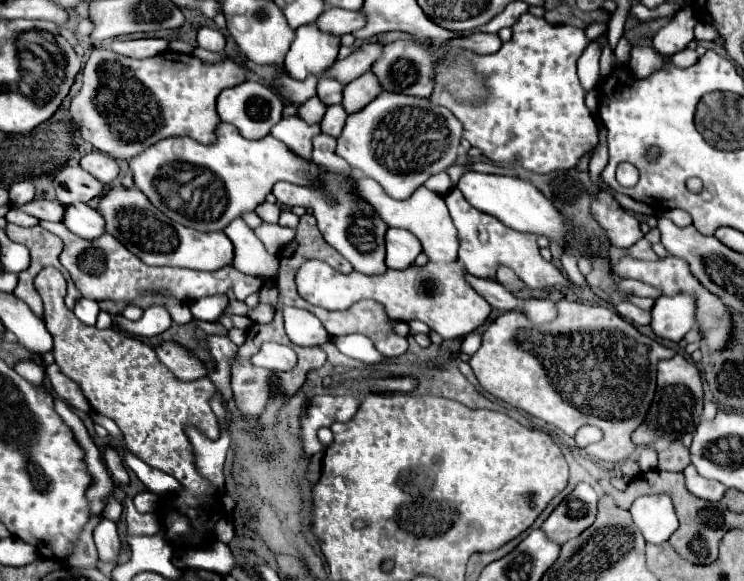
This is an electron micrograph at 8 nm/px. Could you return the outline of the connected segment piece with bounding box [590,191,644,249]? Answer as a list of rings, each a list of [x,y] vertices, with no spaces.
[[[598,191],[594,195],[590,211],[614,247],[626,249],[644,237],[638,219],[624,211],[608,191]]]

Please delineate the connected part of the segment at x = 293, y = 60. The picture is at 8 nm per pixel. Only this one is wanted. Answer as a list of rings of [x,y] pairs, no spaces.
[[[314,23],[296,29],[296,37],[286,53],[286,70],[296,80],[308,75],[322,77],[336,61],[340,49],[340,37],[324,33]]]

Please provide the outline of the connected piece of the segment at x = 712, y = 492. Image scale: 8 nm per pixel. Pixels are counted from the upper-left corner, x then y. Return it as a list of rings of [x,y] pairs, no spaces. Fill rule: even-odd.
[[[688,465],[684,469],[684,475],[686,475],[686,487],[690,489],[690,493],[694,493],[696,497],[702,497],[706,501],[720,501],[726,493],[726,487],[718,481],[712,481],[712,479],[706,479],[702,477],[694,465]]]

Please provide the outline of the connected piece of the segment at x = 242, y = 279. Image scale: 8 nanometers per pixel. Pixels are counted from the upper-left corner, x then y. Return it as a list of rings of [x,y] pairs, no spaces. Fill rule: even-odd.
[[[40,221],[40,225],[58,235],[64,241],[64,251],[60,255],[60,263],[68,269],[76,289],[82,293],[82,297],[102,301],[134,301],[146,293],[152,293],[156,289],[164,289],[172,293],[178,301],[196,301],[208,295],[226,295],[230,289],[234,291],[234,297],[238,301],[244,301],[248,295],[258,292],[263,286],[259,277],[244,275],[236,271],[232,265],[226,265],[216,271],[194,271],[194,269],[180,269],[180,267],[148,267],[134,253],[122,247],[122,243],[108,233],[100,235],[98,239],[86,241],[74,233],[70,233],[62,223],[50,223]]]

